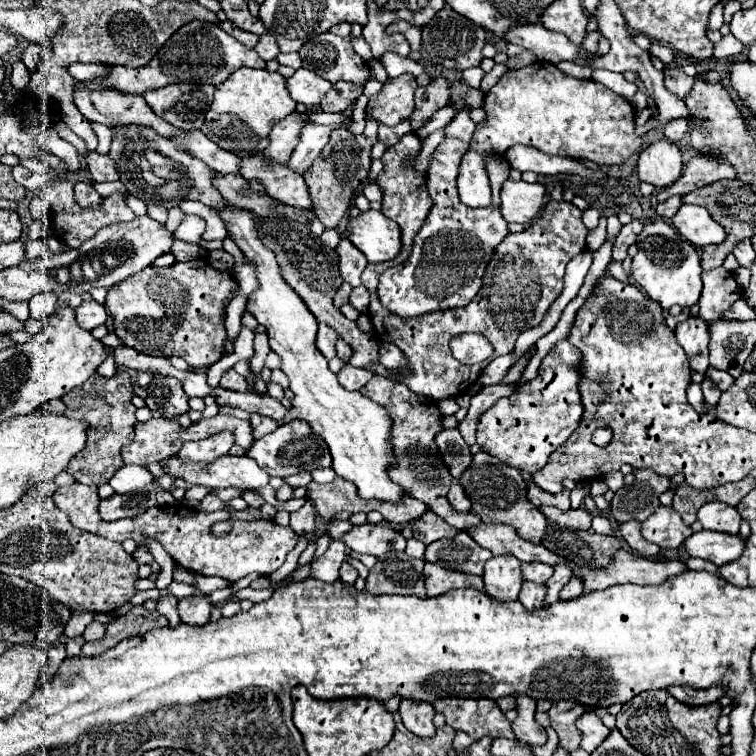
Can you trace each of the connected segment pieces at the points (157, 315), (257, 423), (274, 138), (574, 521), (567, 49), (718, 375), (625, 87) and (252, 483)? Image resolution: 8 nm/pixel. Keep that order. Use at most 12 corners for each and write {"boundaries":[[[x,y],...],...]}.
{"boundaries":[[[199,257],[113,285],[117,337],[209,367],[231,273]],[[253,413],[255,439],[279,427],[275,419]],[[297,113],[275,123],[263,159],[287,163],[305,119]],[[539,507],[541,513],[559,527],[583,531],[591,527],[585,509],[561,511]],[[543,25],[513,27],[505,39],[557,65],[579,55],[565,35]],[[709,367],[709,375],[721,391],[727,391],[735,377]],[[593,69],[591,79],[631,101],[637,85],[621,73]],[[225,455],[205,467],[165,461],[191,485],[261,489],[269,473],[251,457]]]}

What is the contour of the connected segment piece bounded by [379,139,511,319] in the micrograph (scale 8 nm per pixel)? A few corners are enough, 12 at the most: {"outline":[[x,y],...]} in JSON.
{"outline":[[443,139],[427,171],[433,207],[379,299],[413,319],[465,307],[509,233],[511,165],[487,159],[495,205],[459,201],[469,143]]}

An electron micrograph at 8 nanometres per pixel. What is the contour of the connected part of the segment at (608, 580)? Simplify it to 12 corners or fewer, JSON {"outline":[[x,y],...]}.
{"outline":[[619,551],[607,569],[573,573],[585,591],[619,583],[661,585],[687,571],[683,561],[653,561]]}

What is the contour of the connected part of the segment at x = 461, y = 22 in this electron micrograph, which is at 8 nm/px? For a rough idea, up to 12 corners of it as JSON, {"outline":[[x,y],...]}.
{"outline":[[443,7],[423,27],[423,59],[477,67],[481,25]]}

